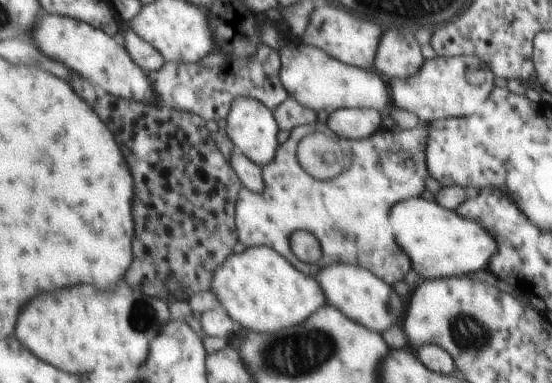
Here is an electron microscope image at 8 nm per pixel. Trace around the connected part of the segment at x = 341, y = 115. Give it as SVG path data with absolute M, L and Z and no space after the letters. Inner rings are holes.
M370 108L339 109L328 116L326 125L340 139L369 138L381 128L381 113Z

